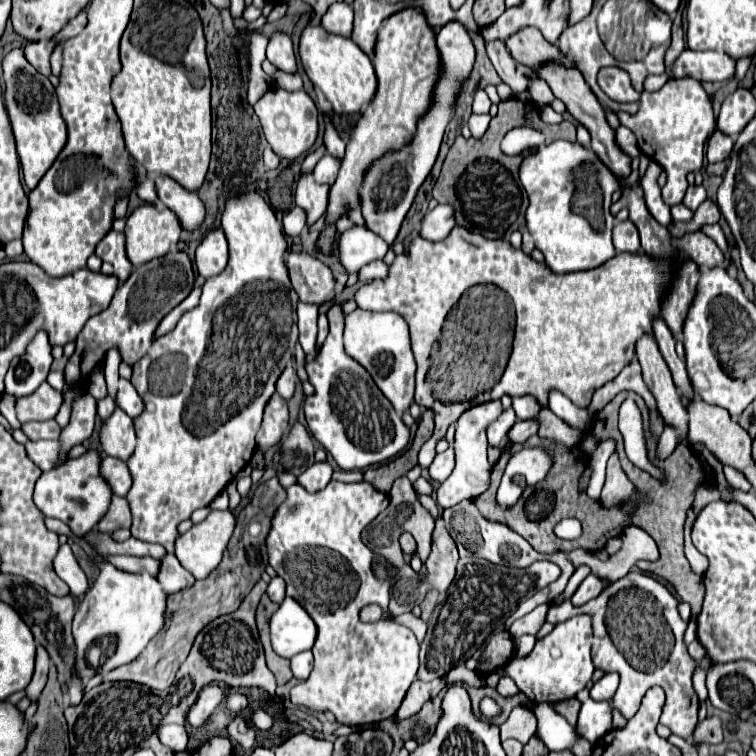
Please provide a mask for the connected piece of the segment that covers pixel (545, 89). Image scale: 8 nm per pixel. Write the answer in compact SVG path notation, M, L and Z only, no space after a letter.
M536 80L536 82L532 82L532 84L528 86L528 92L530 92L532 100L538 102L538 104L550 104L550 100L554 98L552 92L550 92L550 86L546 86L544 80Z

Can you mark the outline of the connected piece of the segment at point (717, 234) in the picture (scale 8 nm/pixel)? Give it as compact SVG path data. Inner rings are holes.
M718 224L704 226L704 228L702 228L702 232L704 232L706 236L710 236L710 238L718 244L718 248L722 248L722 250L728 254L728 242L726 242L726 236L724 236L724 232L722 232L722 228L720 228Z

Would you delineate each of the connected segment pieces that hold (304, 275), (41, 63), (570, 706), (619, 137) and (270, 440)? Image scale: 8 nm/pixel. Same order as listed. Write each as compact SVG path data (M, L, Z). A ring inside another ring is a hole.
M288 252L286 268L302 302L324 304L334 296L334 276L328 266L304 252Z
M54 40L44 42L28 42L25 44L25 56L28 62L44 76L50 76L50 52L54 48Z
M576 698L558 702L554 705L556 712L559 712L562 716L564 716L573 727L577 724L580 707L581 703Z
M618 126L618 128L614 130L614 134L616 134L616 144L618 144L618 148L620 148L624 154L628 154L630 158L638 158L638 156L640 156L638 146L636 146L636 140L634 140L634 134L632 134L628 128Z
M274 394L266 408L264 408L264 420L262 420L262 428L256 436L256 444L262 450L268 450L270 446L278 444L278 440L284 436L284 432L288 430L288 406L282 400L282 396Z

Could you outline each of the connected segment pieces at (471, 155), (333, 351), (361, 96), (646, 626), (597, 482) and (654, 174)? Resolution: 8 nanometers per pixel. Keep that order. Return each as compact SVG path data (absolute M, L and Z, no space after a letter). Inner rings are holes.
M516 98L502 100L498 104L498 114L492 118L482 138L465 139L460 135L455 139L452 148L448 150L442 172L434 184L432 196L438 200L438 204L454 206L454 218L458 226L492 240L506 238L510 236L510 232L520 230L520 226L524 226L526 194L522 192L522 186L518 180L518 166L522 162L522 156L506 156L500 150L500 142L504 134L514 127L532 124L534 128L546 134L548 142L554 142L560 138L577 140L576 125L573 122L564 120L558 126L552 126L552 124L544 124L542 120L528 120L526 112L530 110L536 110L536 104L520 102Z
M332 304L326 316L330 322L330 334L314 360L306 364L314 394L304 400L304 416L310 434L332 454L342 470L364 470L398 456L410 442L410 430L378 390L372 376L344 352L342 304Z
M306 26L300 34L300 62L310 82L322 90L336 114L360 112L374 96L376 72L372 60L350 38L330 34L322 26Z
M632 570L626 578L608 584L598 598L584 606L576 608L570 600L564 600L564 604L550 602L546 622L556 625L579 614L592 616L594 666L602 672L616 672L620 676L620 686L612 698L612 706L624 718L632 718L644 692L652 686L662 686L666 692L666 706L662 708L660 724L668 726L672 734L692 740L692 732L698 722L698 696L692 688L692 672L698 662L686 652L686 624L678 616L678 598L672 596L672 592L656 578Z
M606 440L598 444L597 449L592 454L592 475L586 493L592 499L599 500L602 487L605 481L606 465L609 457L616 450L614 440Z
M650 162L650 166L648 166L648 170L646 170L640 186L642 186L642 190L644 190L644 202L646 202L646 208L650 210L650 214L652 214L660 224L668 226L670 220L672 220L672 218L670 218L670 206L664 204L664 200L662 200L662 196L660 196L660 186L656 184L656 178L658 178L660 172L662 172L662 170L658 168L658 164Z

